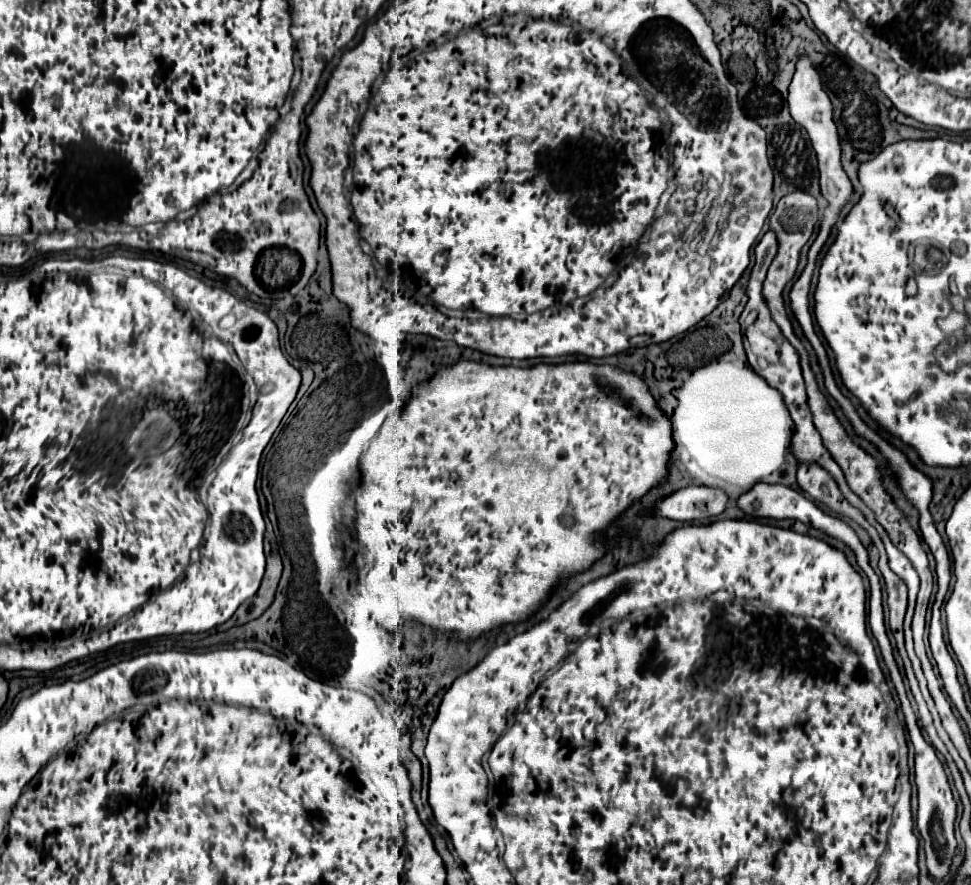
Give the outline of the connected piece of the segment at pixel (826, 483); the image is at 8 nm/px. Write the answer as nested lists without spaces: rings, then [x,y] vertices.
[[[799,463],[799,467],[797,467],[797,483],[807,495],[811,495],[813,501],[821,501],[827,507],[831,507],[835,513],[853,519],[863,529],[867,529],[869,535],[879,535],[875,531],[875,527],[871,527],[865,521],[865,517],[853,505],[849,505],[849,501],[841,495],[837,483],[833,481],[831,473],[825,471],[821,465],[817,465],[817,463]]]

